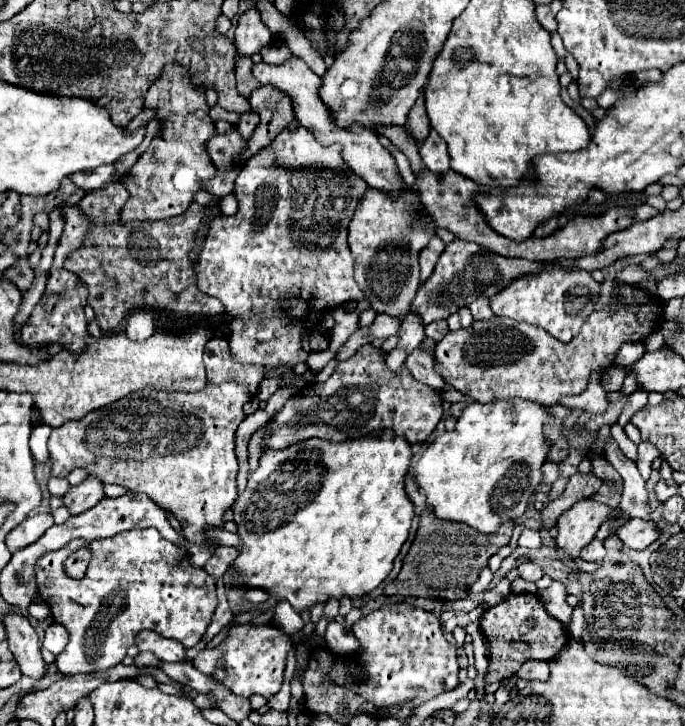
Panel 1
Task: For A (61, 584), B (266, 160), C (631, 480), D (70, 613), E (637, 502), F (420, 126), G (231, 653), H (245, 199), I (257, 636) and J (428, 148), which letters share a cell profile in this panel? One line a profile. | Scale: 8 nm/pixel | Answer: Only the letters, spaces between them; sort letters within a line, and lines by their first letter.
A D
B H
C E
F
G I
J

